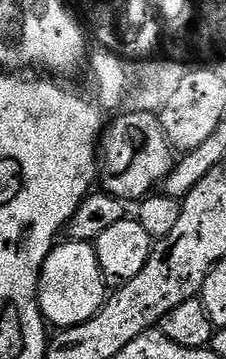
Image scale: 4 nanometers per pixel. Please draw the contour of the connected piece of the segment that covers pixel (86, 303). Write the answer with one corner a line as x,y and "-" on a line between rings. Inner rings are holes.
61,241
53,246
46,256
43,268
40,269
40,287
36,301
40,304
40,313
44,315
45,323
56,325
56,328
77,326
90,320
104,306
106,301
106,283
102,276
102,268
98,268
96,247
91,242

